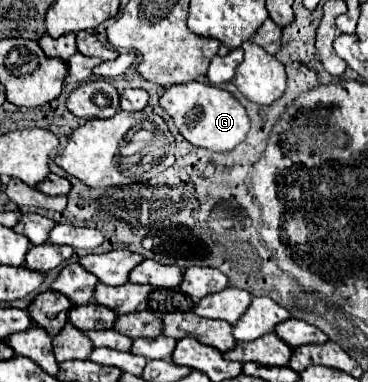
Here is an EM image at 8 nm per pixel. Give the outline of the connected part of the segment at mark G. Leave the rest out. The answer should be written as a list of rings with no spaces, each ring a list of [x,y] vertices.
[[[202,82],[174,84],[164,90],[160,104],[174,118],[176,126],[180,128],[180,134],[186,136],[190,144],[208,148],[212,152],[232,150],[246,138],[250,130],[250,118],[244,106],[230,92],[220,90],[216,86],[208,86]]]

